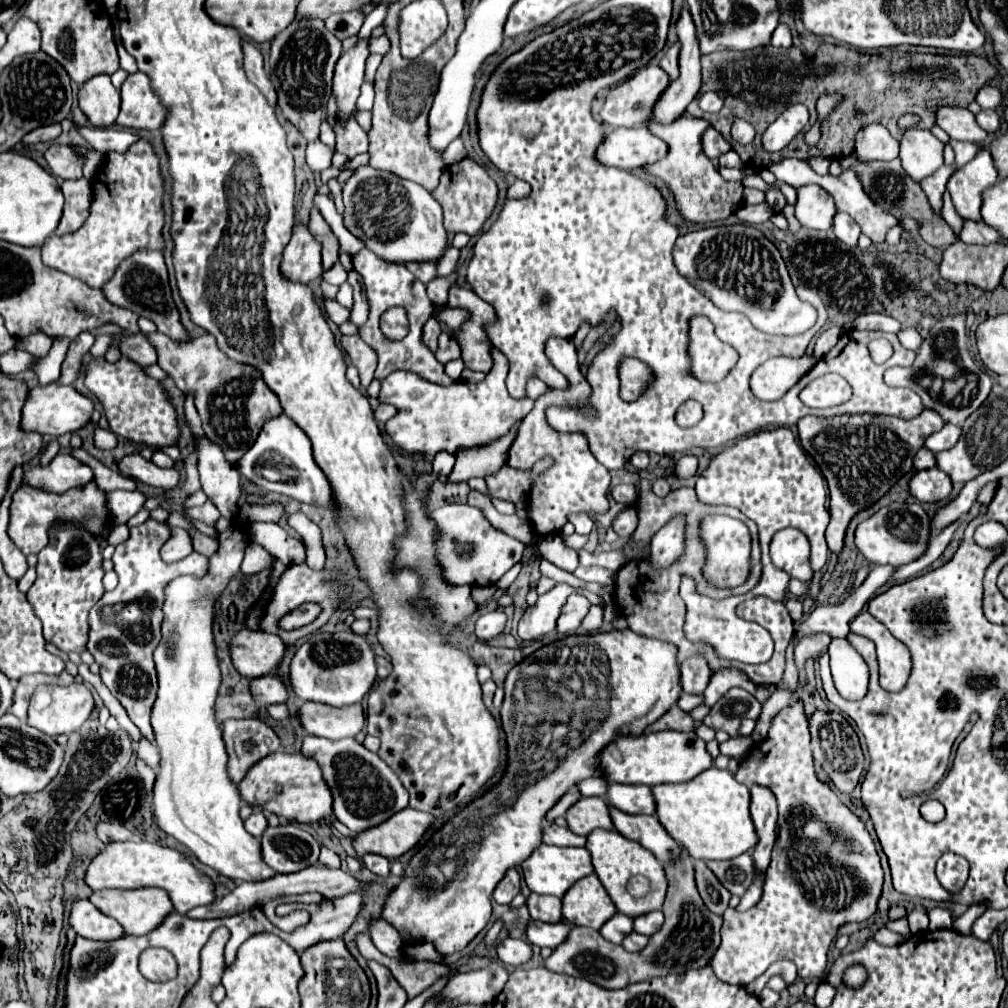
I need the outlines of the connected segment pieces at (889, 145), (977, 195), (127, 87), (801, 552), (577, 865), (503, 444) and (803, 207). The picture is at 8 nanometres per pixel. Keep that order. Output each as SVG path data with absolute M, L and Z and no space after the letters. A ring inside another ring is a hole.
M878 123L864 126L855 136L854 151L861 163L892 160L900 154L900 142L890 136L887 128Z
M982 150L972 162L958 168L950 182L948 192L954 200L958 214L966 220L980 222L980 206L982 206L982 192L998 182L998 170L988 150Z
M134 72L122 84L122 110L116 124L138 130L156 130L164 124L168 110L154 92L144 72Z
M784 528L776 534L770 546L772 562L786 570L792 578L810 582L814 570L810 568L810 542L804 532L796 528Z
M540 844L532 852L532 856L522 862L522 874L524 874L528 888L536 894L552 894L558 898L562 898L564 892L574 882L578 882L584 876L590 876L592 872L594 872L594 866L590 860L590 852L586 848L558 848L558 846ZM560 890L564 890L564 892L560 892Z
M516 426L510 430L510 434L502 436L492 444L462 450L446 482L458 484L458 482L468 482L470 478L486 478L488 474L498 472L506 464L506 456L508 456L506 452L514 434L516 434Z
M820 186L798 188L796 218L802 226L812 230L828 230L832 228L834 214L836 214L836 204L826 190L822 190Z

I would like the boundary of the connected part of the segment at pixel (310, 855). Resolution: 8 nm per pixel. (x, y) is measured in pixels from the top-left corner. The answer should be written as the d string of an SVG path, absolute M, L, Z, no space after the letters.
M280 824L276 828L268 826L262 834L260 848L262 848L262 860L274 872L282 872L282 874L298 872L298 870L304 870L308 866L314 866L318 862L318 854L320 854L320 842L310 832L306 832L294 824Z

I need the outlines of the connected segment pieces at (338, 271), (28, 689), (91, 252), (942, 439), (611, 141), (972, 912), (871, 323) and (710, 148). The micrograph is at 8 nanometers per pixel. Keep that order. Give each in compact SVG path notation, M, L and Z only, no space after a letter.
M336 262L330 270L324 272L324 280L330 282L330 284L336 284L336 286L344 284L346 282L346 276L348 276L348 272L344 270L344 266L340 262Z
M62 672L58 676L50 676L50 674L28 674L24 678L18 680L16 692L14 692L14 704L12 704L12 712L26 722L26 710L28 710L28 700L32 696L32 690L38 684L72 684L72 676L68 672Z
M142 138L136 142L130 150L126 152L108 152L100 168L90 180L92 184L92 206L90 206L90 216L78 228L76 232L64 234L64 236L50 236L48 242L42 246L42 262L50 268L62 270L64 274L78 278L86 282L92 288L104 286L116 272L116 266L122 264L128 256L132 256L140 248L150 248L150 250L164 250L164 238L162 238L162 228L164 228L164 210L162 210L162 200L164 200L164 176L160 172L160 158L154 152L154 146L148 138Z
M944 424L942 430L934 432L932 436L926 438L926 448L932 452L942 452L952 448L960 438L960 426L952 426L952 424Z
M648 126L616 128L606 136L606 142L600 144L596 158L606 166L634 170L662 160L666 152L666 142L654 136Z
M972 904L972 906L968 906L968 910L966 910L958 920L954 920L956 932L960 932L960 934L970 934L972 922L974 922L978 916L982 916L984 910L986 910L984 904Z
M866 314L866 316L860 316L856 318L852 324L846 324L843 329L848 332L851 329L856 330L880 330L880 332L900 332L902 324L890 316L884 316L884 314Z
M708 128L704 132L702 146L704 146L704 154L708 154L708 158L718 158L718 156L726 154L728 150L732 150L730 142L726 142L724 136L718 130L714 130L714 128Z

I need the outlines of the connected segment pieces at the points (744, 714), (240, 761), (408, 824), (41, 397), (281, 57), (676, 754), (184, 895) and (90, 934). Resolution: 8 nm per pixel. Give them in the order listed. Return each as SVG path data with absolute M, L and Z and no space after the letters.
M732 688L726 698L720 698L718 704L712 706L710 714L704 718L704 724L714 730L724 730L730 738L742 738L738 732L740 722L744 718L758 720L762 712L762 704L746 690Z
M260 718L226 720L224 742L230 756L228 772L236 784L244 780L250 766L280 750L280 738Z
M404 808L404 812L394 814L388 822L382 822L372 830L364 830L364 834L356 834L354 850L360 858L368 852L386 858L398 858L412 850L432 824L432 814Z
M36 386L34 390L30 390L32 398L26 398L24 404L24 414L22 414L22 426L24 430L36 430L40 434L48 434L48 436L62 436L62 434L74 434L78 430L82 430L86 424L90 424L92 420L92 412L94 412L94 402L80 394L74 386Z
M322 20L292 22L272 40L270 50L270 80L278 94L278 108L308 142L318 140L326 104L332 96L334 64L342 54L342 42L330 34Z
M652 732L642 736L618 736L600 754L600 766L608 780L622 784L658 786L666 782L688 782L714 764L706 750L706 742L694 732Z
M146 840L108 844L88 866L86 884L92 890L102 890L102 888L134 890L142 886L158 886L170 894L174 908L180 914L186 914L196 906L212 904L216 898L214 882L202 870L198 870L182 852Z
M76 900L70 914L70 926L82 938L112 942L126 936L124 928L110 916L102 914L90 900Z

